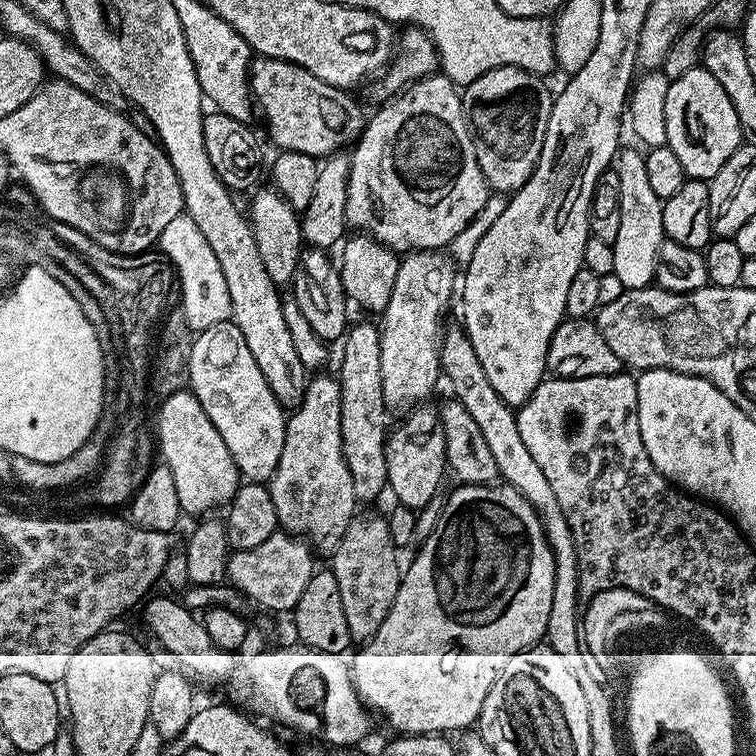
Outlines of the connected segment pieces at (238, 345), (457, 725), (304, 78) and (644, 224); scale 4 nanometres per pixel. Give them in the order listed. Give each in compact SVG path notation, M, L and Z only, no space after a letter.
M231 319L218 322L204 332L195 333L196 341L190 354L188 367L188 384L190 390L202 402L202 410L214 422L214 430L222 434L222 442L234 458L241 477L248 482L267 482L272 479L278 466L278 458L282 458L282 442L286 442L286 409L274 398L274 390L266 386L266 378L262 378L262 370L258 370L258 362L246 347L246 338L242 338L242 330L233 324Z
M493 482L491 484L460 484L456 486L449 495L447 494L444 501L444 508L441 510L440 517L437 520L437 525L430 534L430 538L426 538L419 545L420 553L412 560L412 565L407 565L406 571L403 573L400 589L394 598L394 606L390 606L390 614L386 614L386 622L382 622L382 626L378 626L378 630L369 640L363 641L359 645L360 648L356 653L353 651L350 656L350 667L352 669L352 685L356 691L356 697L360 699L365 708L371 710L373 713L380 712L380 716L384 720L388 720L388 724L393 728L393 733L407 734L409 736L426 736L429 734L456 734L461 730L468 730L479 721L480 711L482 710L482 702L486 702L486 694L490 694L490 686L494 686L496 676L505 660L508 660L514 654L524 651L525 648L531 648L539 645L545 639L548 631L548 619L550 618L550 598L554 598L554 558L552 551L548 545L548 540L544 536L544 527L540 524L540 516L534 510L534 506L530 506L530 502L526 502L526 498L522 494L518 494L518 490L512 488L510 485L503 482Z
M257 57L252 61L249 69L250 89L253 95L255 107L264 115L264 120L268 123L268 136L277 144L277 149L286 152L301 152L307 156L317 158L327 158L333 152L341 151L345 146L351 145L364 131L366 123L366 112L356 105L356 100L345 89L335 88L322 78L314 78L304 67L299 67L294 63L285 60L270 59L268 57Z
M636 148L619 149L614 161L614 171L618 174L618 198L620 199L620 217L618 218L618 238L611 244L614 250L615 276L622 282L625 290L629 288L647 288L656 278L656 259L665 242L662 226L664 201L654 194L646 175L645 153Z

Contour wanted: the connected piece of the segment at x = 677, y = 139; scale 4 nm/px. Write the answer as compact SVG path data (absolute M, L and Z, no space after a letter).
M702 66L694 67L677 80L671 81L666 93L665 126L666 147L674 150L678 162L682 162L685 177L694 180L711 182L718 170L726 166L730 154L734 154L734 150L738 150L742 143L738 113L734 111L734 106L730 102L730 94L726 94L718 78L714 78L714 74L710 74Z

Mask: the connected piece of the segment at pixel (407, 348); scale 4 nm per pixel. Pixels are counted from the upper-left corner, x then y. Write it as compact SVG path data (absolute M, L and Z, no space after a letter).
M436 250L407 253L401 259L393 293L379 325L383 400L389 411L405 411L419 405L441 379L442 316L456 292L458 274L454 271L451 259Z

